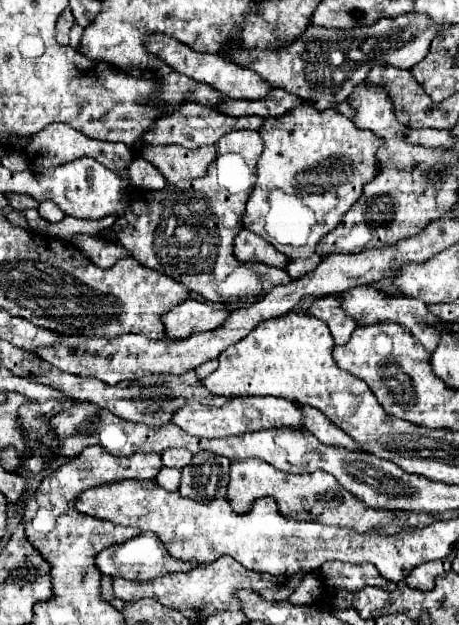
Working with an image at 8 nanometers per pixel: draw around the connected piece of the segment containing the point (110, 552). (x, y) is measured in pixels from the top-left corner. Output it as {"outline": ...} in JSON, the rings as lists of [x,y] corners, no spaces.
{"outline":[[[139,533],[137,537],[121,543],[121,545],[113,545],[109,549],[103,549],[97,557],[95,557],[95,565],[101,571],[101,575],[109,575],[109,577],[123,577],[127,581],[153,581],[157,577],[175,573],[175,571],[189,571],[193,567],[197,567],[197,563],[193,561],[177,561],[173,559],[167,551],[165,545],[161,543],[161,539],[155,533]]]}

